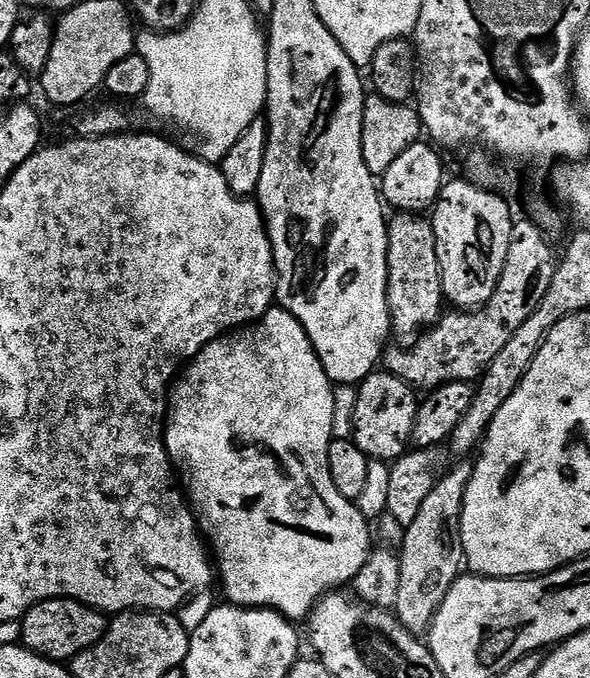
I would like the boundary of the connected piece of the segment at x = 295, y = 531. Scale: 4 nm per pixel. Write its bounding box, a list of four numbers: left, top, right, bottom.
[164,306,374,622]

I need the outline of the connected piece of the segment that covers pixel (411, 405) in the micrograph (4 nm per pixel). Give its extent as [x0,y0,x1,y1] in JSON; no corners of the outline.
[351,370,417,462]

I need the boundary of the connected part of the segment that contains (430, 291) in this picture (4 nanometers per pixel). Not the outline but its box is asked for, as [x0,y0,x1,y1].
[388,214,445,342]

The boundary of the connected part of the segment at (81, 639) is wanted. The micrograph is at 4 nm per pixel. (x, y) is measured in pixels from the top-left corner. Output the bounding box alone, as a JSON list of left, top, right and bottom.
[19,600,110,662]

